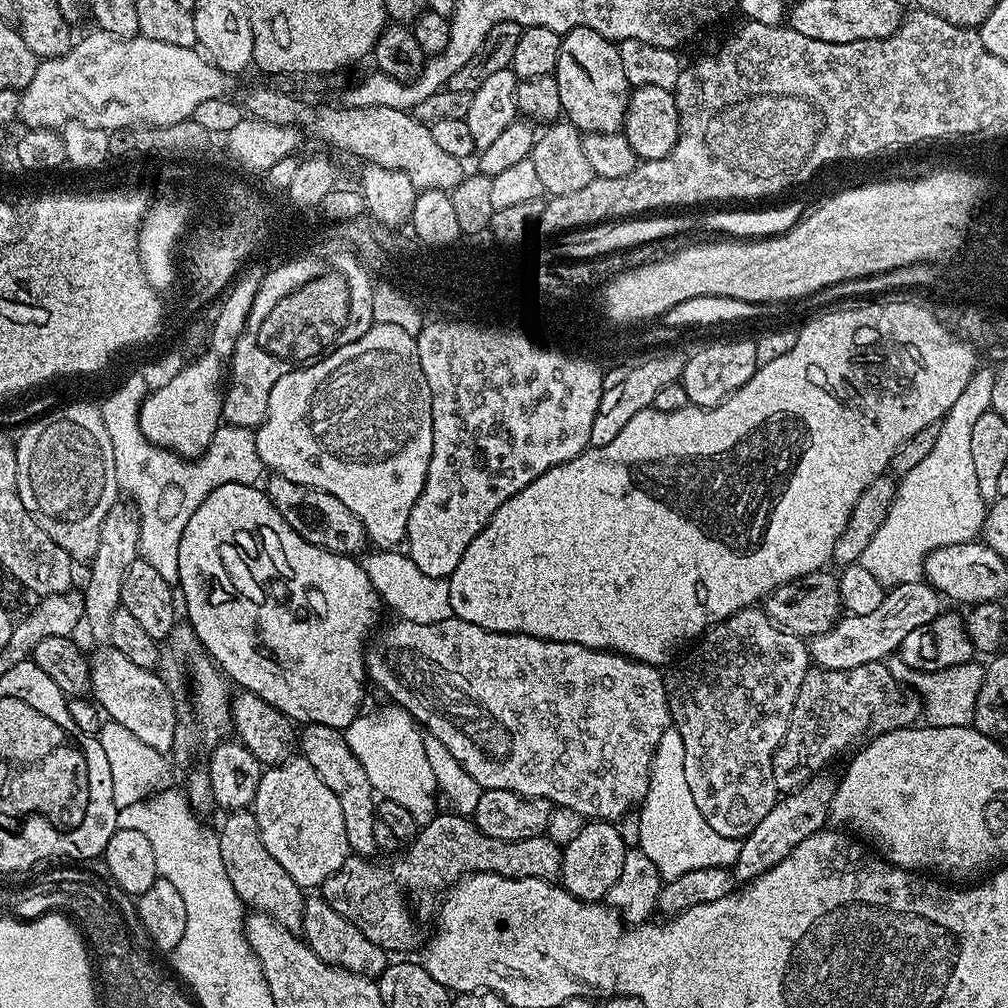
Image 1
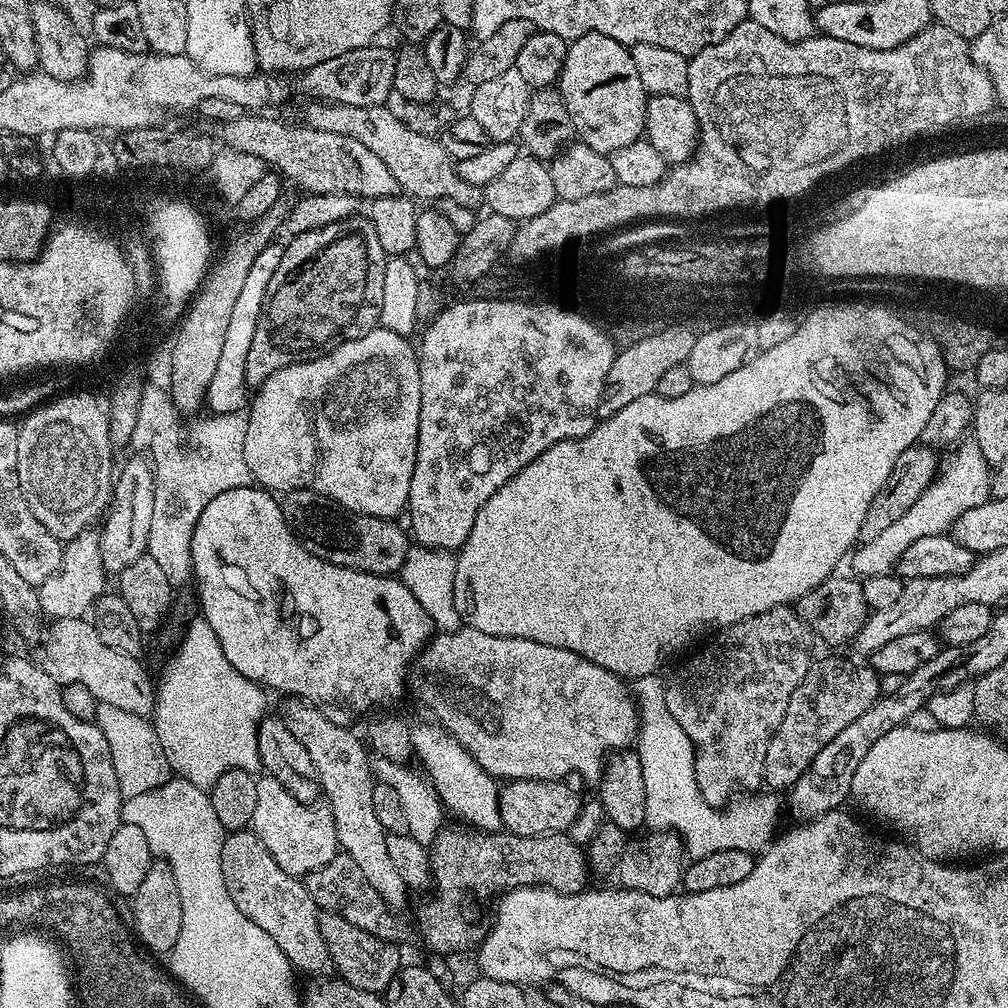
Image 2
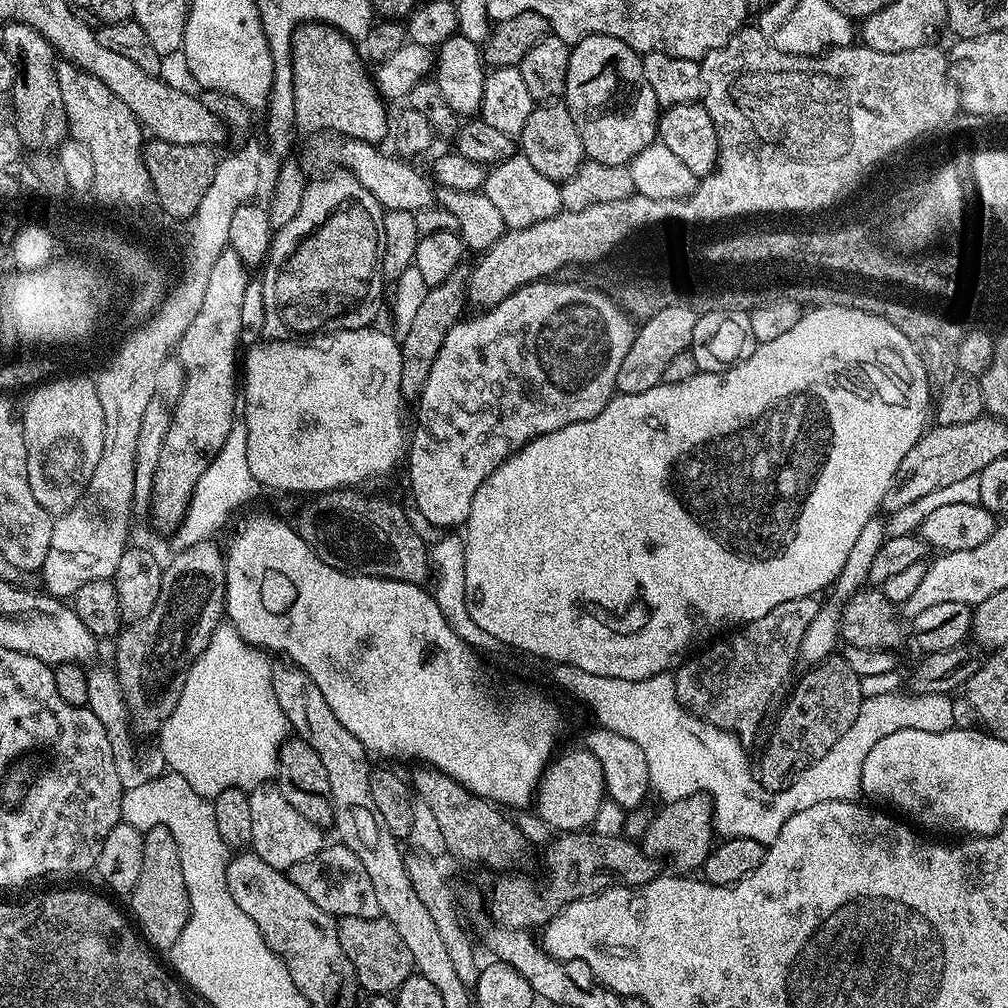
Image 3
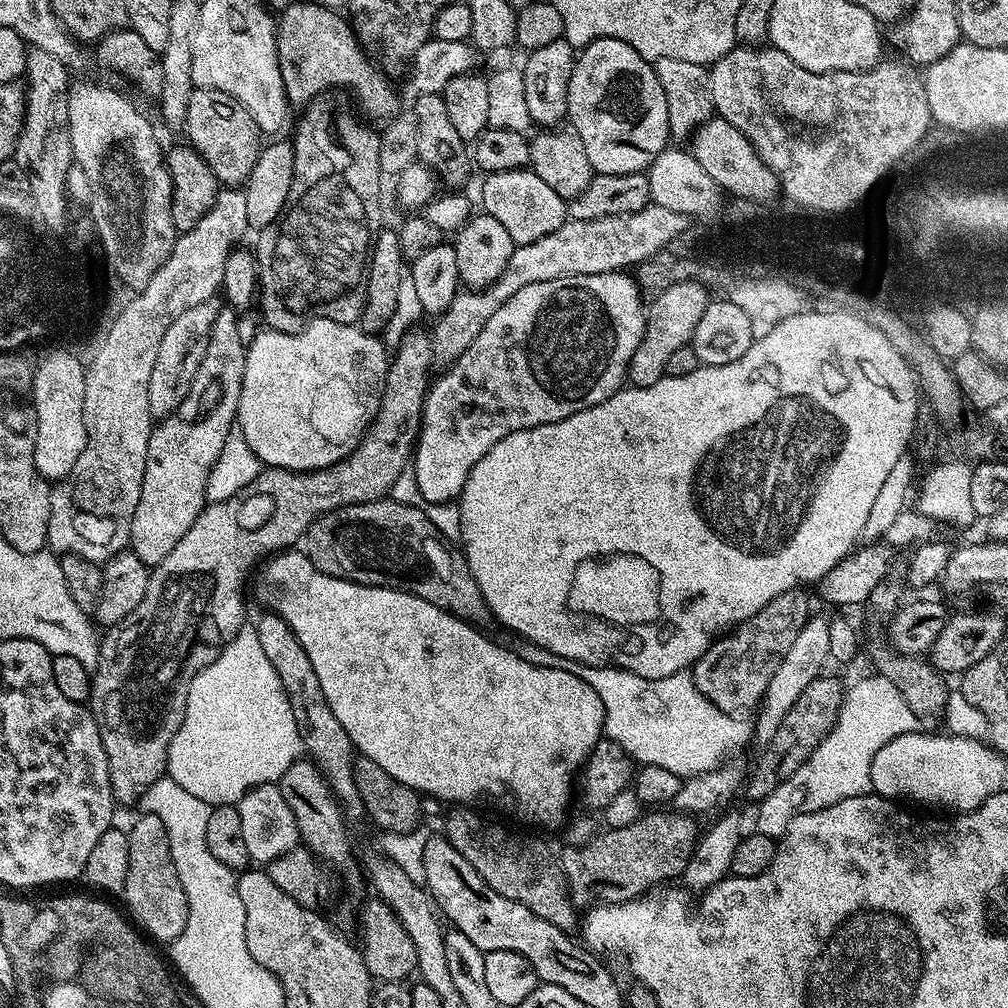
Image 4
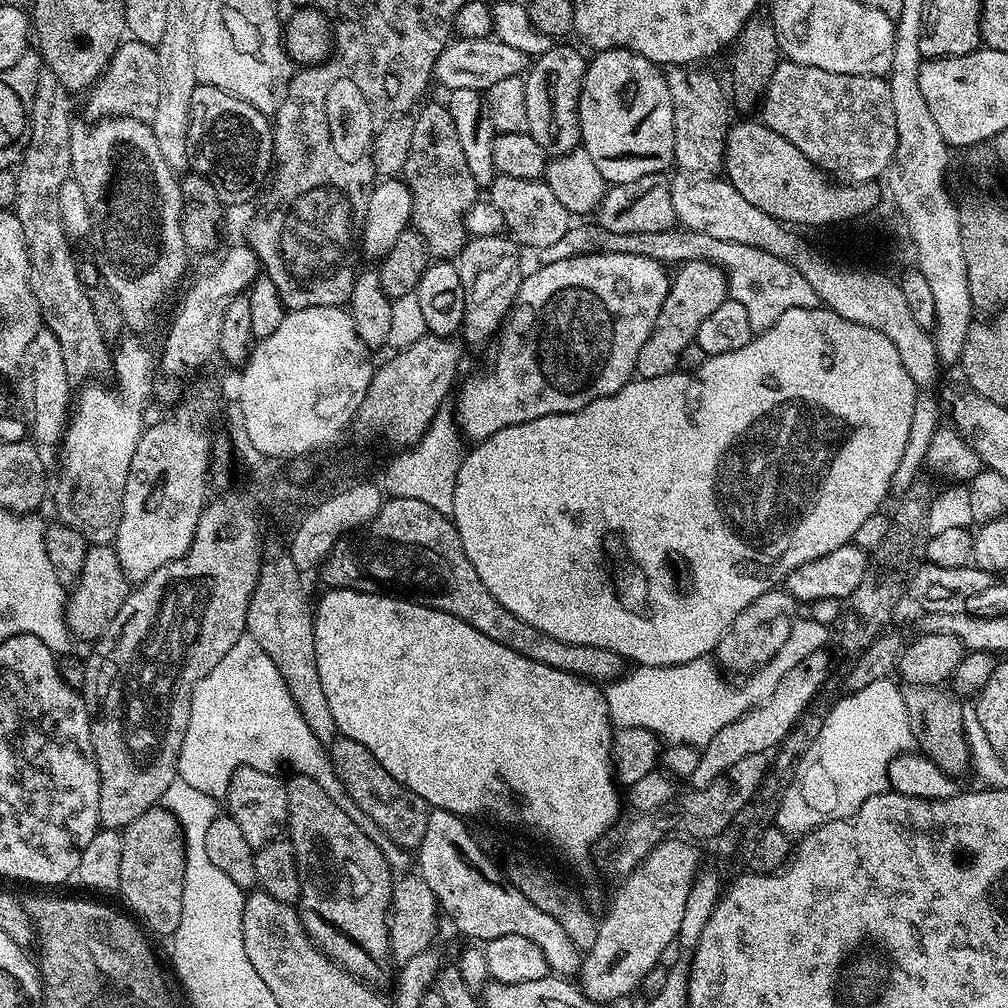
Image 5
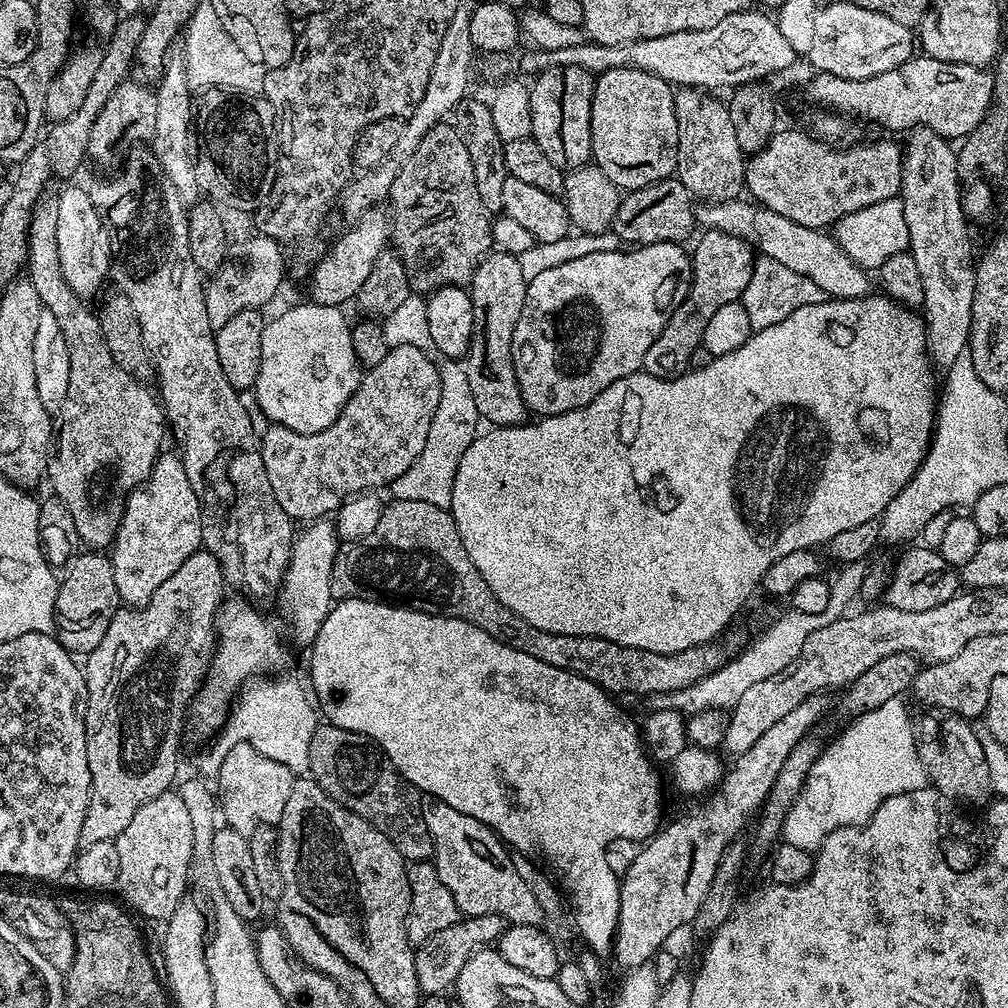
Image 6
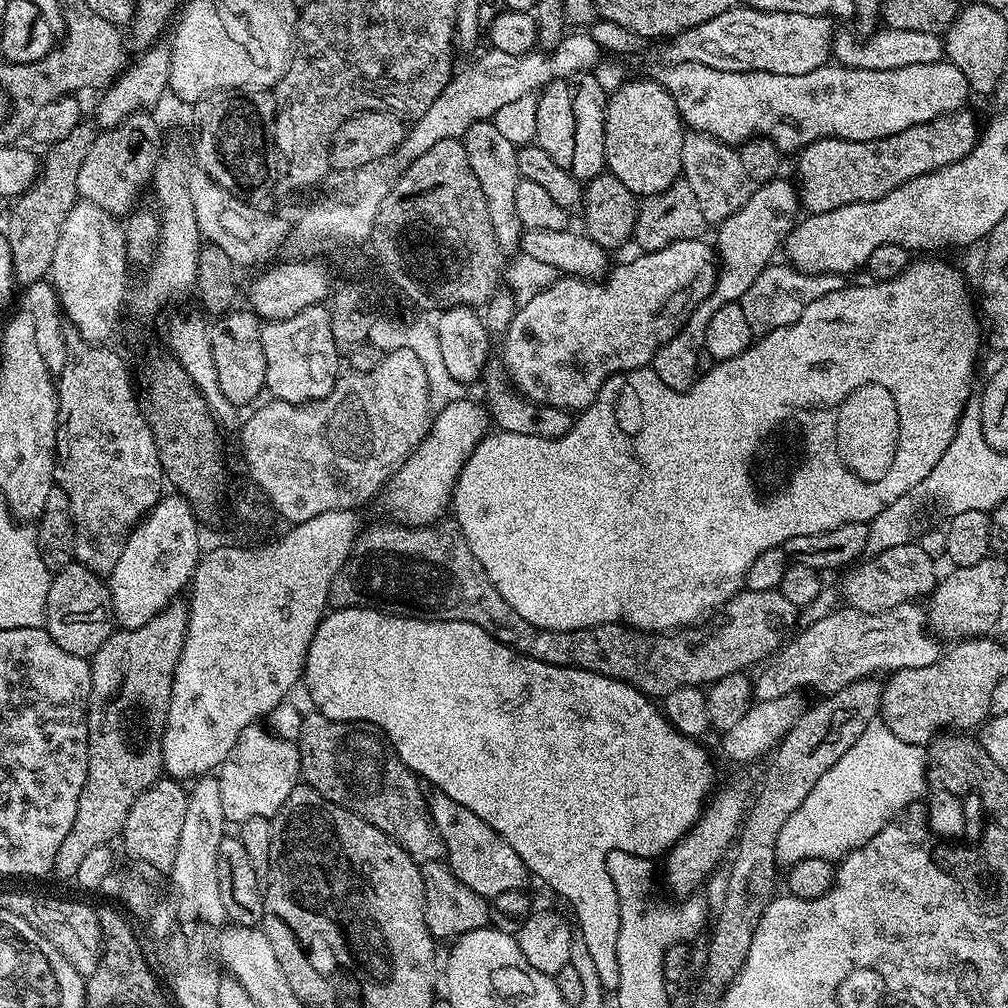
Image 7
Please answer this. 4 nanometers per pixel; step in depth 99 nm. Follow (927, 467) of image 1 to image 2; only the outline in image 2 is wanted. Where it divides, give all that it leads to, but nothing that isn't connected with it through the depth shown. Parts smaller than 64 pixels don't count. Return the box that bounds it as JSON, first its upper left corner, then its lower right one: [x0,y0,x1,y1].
[850,438,990,577]

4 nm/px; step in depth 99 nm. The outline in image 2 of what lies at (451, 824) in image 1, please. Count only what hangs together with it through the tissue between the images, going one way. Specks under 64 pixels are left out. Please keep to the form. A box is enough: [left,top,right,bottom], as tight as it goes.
[303,826,590,957]

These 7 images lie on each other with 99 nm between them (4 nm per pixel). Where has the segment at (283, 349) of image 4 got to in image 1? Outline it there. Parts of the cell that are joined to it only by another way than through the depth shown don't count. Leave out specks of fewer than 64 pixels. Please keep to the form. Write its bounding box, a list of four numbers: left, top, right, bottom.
[255,323,434,550]

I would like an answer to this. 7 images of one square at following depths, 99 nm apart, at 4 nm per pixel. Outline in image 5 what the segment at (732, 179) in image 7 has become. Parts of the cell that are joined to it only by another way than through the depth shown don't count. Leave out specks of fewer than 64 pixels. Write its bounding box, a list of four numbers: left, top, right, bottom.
[666,66,730,174]

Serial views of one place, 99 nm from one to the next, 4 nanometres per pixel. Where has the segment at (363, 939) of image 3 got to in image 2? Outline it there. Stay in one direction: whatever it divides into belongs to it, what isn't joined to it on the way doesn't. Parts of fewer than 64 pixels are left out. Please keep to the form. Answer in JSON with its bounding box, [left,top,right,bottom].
[320,912,402,993]

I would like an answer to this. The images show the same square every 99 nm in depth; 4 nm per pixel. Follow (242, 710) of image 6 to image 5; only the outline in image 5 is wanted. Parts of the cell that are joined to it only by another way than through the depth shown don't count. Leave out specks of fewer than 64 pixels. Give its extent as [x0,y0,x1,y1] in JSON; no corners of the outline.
[176,634,413,874]

